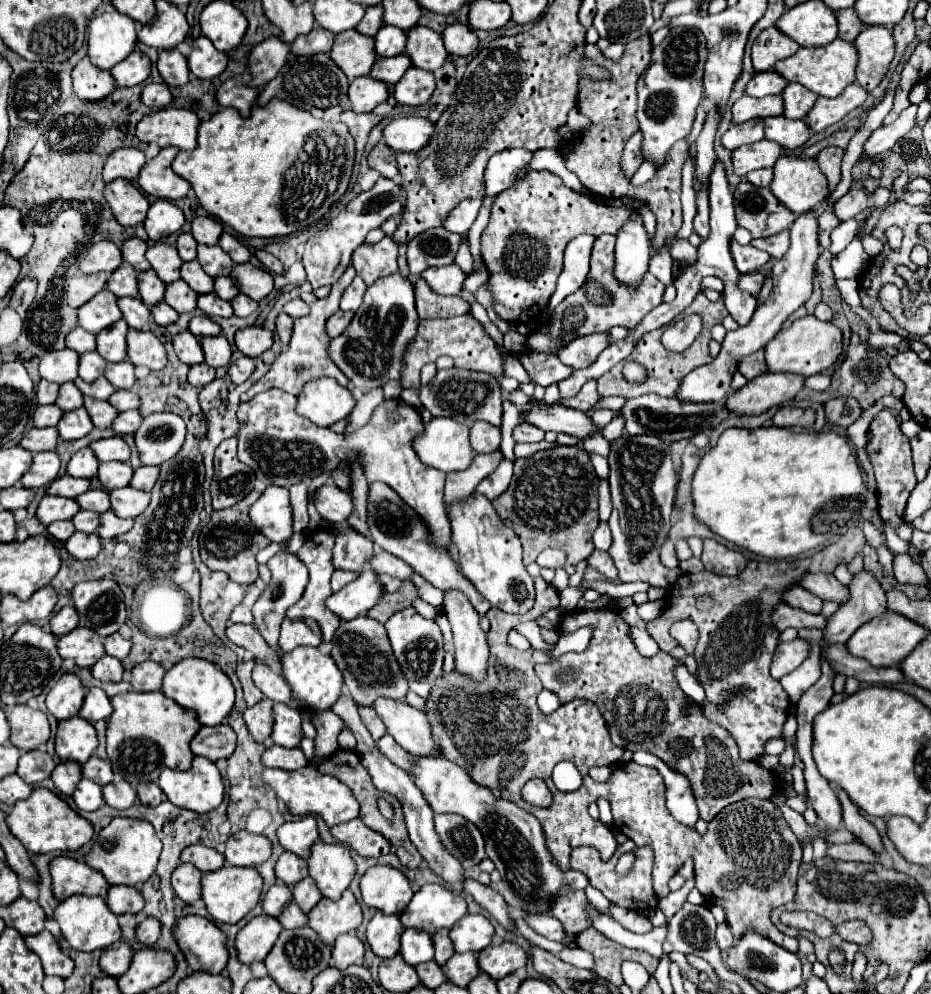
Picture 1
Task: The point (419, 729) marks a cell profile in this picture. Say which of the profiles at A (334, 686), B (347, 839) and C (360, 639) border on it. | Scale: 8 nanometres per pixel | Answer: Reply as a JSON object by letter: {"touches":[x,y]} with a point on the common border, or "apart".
{"A":"apart","B":"apart","C":{"touches":[387,697]}}

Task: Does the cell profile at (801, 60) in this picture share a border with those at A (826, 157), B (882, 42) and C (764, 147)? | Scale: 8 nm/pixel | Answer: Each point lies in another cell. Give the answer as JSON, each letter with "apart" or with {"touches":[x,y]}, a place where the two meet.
{"A":"apart","B":{"touches":[857,60]},"C":"apart"}

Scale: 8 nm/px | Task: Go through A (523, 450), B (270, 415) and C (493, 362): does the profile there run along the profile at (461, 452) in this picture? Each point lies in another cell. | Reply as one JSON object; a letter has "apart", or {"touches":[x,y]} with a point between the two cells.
{"A":"apart","B":{"touches":[419,457]},"C":"apart"}

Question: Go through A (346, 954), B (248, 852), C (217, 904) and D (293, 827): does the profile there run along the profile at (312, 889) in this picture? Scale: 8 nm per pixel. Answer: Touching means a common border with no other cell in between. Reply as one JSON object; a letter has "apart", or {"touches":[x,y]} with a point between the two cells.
{"A":"apart","B":"apart","C":"apart","D":"apart"}

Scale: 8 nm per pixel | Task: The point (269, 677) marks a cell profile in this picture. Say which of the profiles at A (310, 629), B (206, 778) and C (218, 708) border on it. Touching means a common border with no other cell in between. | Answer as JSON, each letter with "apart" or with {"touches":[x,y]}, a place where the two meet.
{"A":"apart","B":"apart","C":"apart"}

